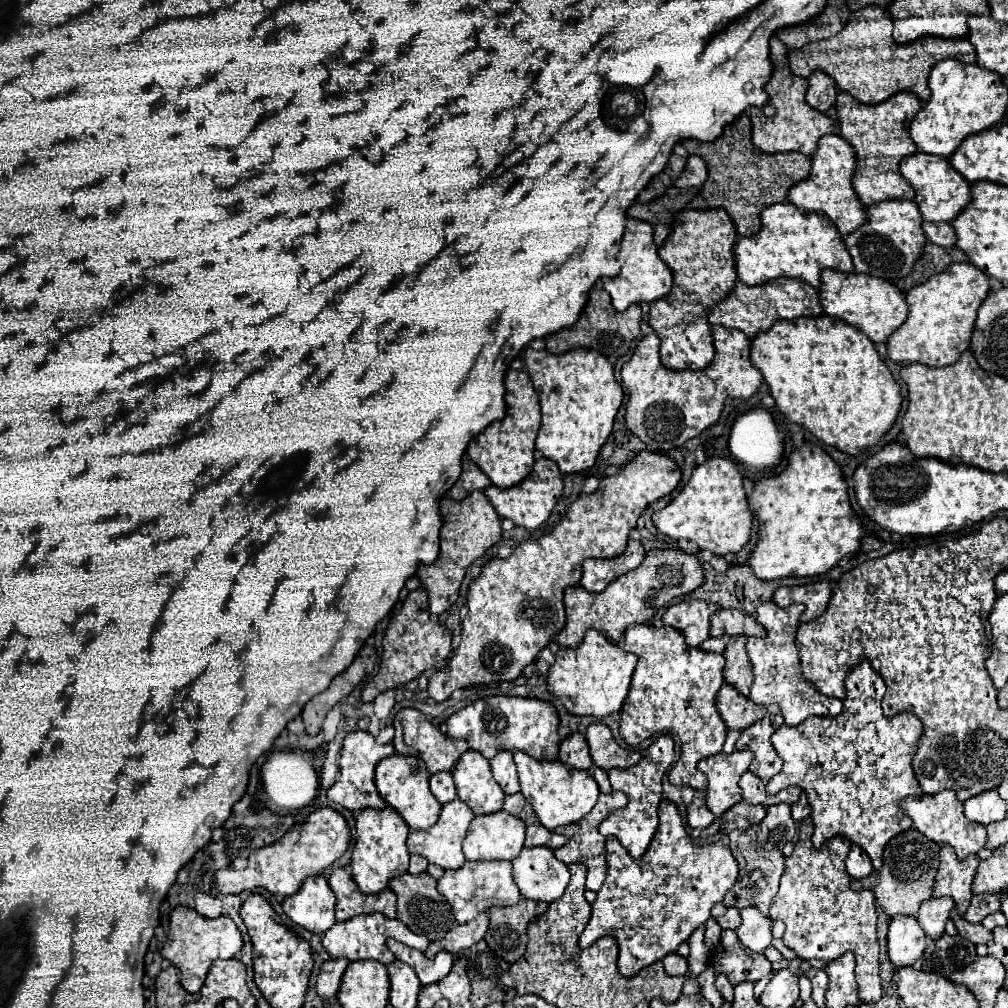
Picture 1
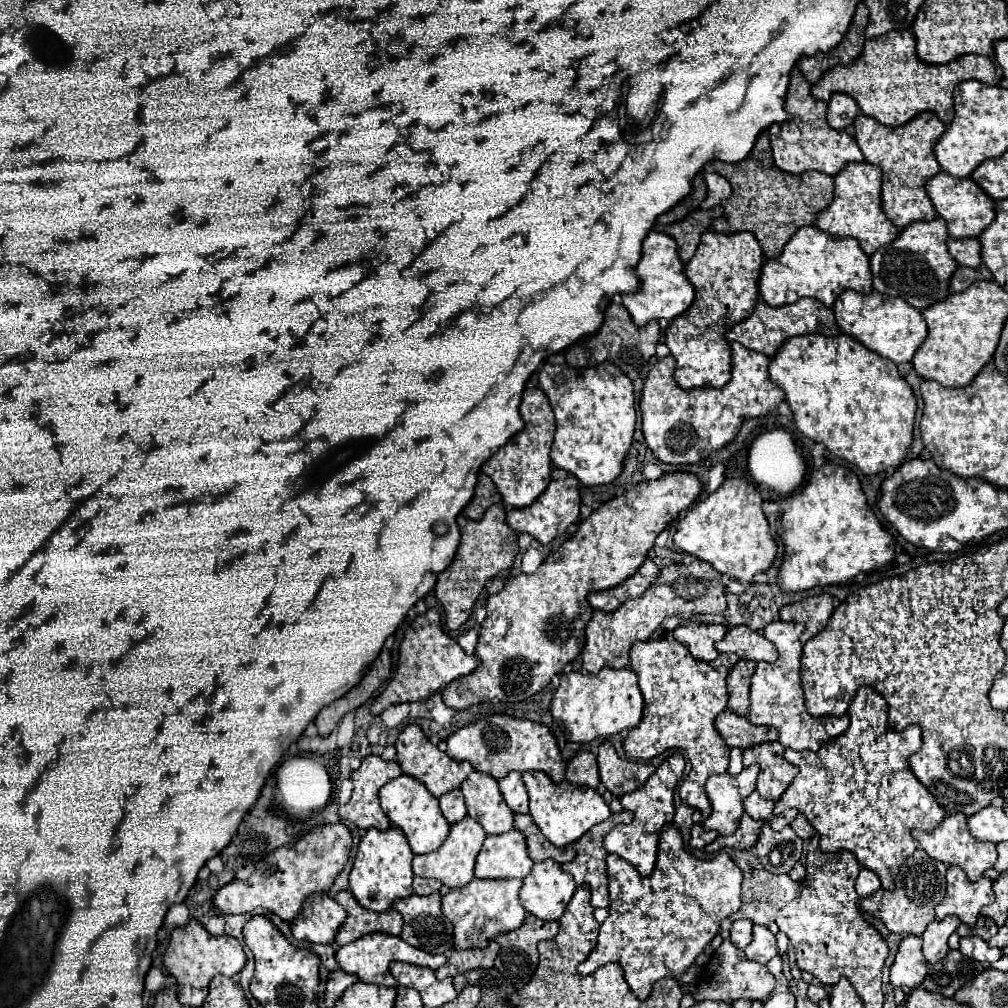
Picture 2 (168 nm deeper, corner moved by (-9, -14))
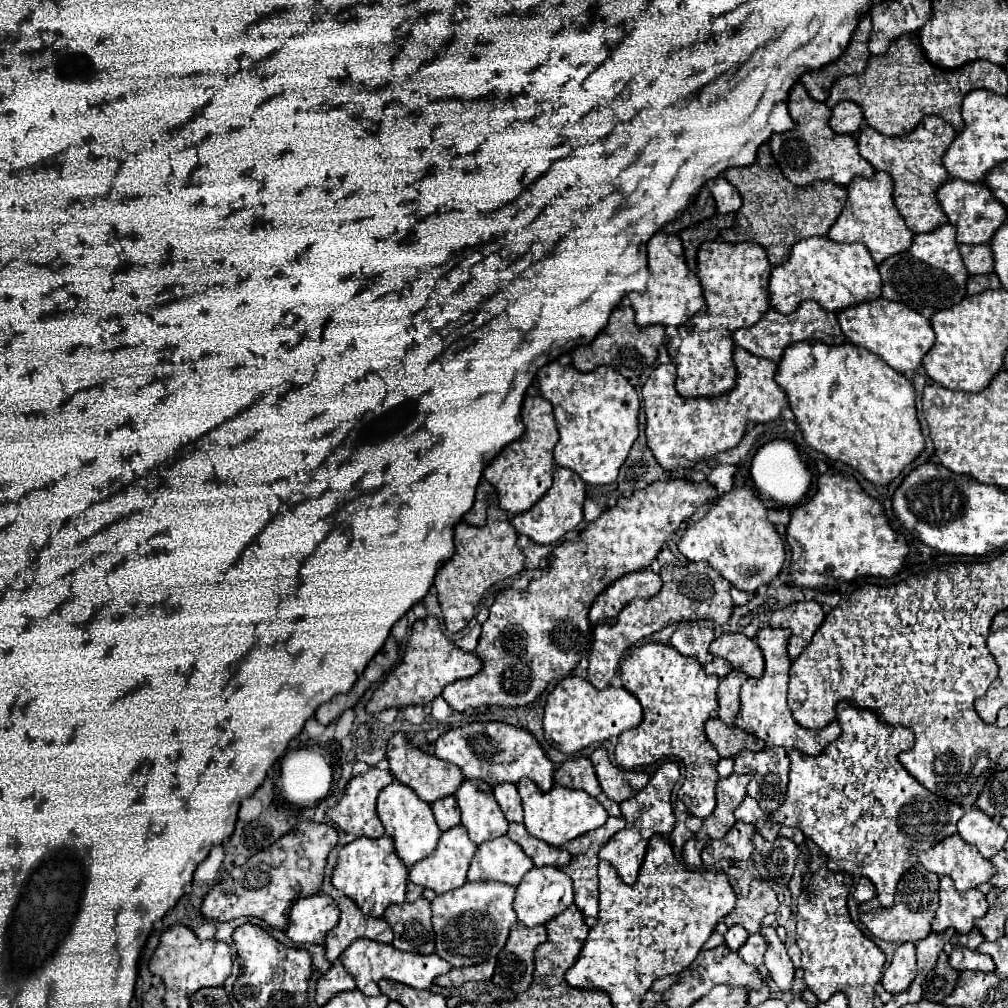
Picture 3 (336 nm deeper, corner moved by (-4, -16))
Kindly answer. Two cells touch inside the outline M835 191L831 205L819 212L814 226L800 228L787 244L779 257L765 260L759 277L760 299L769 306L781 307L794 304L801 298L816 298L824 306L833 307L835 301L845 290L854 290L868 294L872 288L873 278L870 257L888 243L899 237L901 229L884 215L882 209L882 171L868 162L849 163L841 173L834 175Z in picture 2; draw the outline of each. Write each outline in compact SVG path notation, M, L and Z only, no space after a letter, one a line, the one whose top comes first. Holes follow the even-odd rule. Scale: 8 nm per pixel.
M868 162L849 163L841 173L834 175L835 191L831 205L819 212L815 225L830 236L856 238L863 252L871 255L899 237L901 229L884 215L882 209L882 171Z
M816 225L800 228L779 257L765 260L759 277L760 299L769 306L781 307L794 304L801 298L816 298L824 306L833 307L845 290L868 294L873 278L870 257L863 252L856 238L830 236Z

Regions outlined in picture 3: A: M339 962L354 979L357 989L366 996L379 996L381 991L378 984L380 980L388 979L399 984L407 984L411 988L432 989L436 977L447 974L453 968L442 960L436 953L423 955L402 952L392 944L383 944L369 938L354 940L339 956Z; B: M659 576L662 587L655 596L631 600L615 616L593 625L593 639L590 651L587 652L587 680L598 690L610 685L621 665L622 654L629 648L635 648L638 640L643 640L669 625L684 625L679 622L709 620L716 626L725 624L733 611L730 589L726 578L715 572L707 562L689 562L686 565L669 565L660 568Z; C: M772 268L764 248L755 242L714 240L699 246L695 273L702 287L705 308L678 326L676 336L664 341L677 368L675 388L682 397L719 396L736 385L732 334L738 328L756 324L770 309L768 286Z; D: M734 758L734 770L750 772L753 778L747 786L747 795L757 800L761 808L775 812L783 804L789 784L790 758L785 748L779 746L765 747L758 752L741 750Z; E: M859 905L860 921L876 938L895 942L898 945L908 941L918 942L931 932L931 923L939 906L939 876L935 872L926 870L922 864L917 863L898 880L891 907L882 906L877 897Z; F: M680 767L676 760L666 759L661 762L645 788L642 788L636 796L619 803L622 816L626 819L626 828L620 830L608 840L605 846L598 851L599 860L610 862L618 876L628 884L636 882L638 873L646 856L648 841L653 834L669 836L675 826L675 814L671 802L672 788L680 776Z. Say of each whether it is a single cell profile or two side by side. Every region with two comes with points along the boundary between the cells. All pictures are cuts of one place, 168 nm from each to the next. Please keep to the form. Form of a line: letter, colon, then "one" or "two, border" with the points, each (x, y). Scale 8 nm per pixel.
A: one
B: one
C: one
D: one
E: one
F: one

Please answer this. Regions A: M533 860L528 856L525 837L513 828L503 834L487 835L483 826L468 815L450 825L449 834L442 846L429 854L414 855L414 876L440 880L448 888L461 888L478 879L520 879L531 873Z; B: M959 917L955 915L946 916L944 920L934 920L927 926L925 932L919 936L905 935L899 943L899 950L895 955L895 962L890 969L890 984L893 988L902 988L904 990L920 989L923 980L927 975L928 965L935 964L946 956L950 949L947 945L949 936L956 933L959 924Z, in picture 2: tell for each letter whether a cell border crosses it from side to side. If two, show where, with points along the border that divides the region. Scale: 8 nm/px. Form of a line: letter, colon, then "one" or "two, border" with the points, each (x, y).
A: two, border (488, 835), (482, 841), (475, 858), (473, 865), (474, 877)
B: two, border (921, 937), (922, 955), (928, 964)

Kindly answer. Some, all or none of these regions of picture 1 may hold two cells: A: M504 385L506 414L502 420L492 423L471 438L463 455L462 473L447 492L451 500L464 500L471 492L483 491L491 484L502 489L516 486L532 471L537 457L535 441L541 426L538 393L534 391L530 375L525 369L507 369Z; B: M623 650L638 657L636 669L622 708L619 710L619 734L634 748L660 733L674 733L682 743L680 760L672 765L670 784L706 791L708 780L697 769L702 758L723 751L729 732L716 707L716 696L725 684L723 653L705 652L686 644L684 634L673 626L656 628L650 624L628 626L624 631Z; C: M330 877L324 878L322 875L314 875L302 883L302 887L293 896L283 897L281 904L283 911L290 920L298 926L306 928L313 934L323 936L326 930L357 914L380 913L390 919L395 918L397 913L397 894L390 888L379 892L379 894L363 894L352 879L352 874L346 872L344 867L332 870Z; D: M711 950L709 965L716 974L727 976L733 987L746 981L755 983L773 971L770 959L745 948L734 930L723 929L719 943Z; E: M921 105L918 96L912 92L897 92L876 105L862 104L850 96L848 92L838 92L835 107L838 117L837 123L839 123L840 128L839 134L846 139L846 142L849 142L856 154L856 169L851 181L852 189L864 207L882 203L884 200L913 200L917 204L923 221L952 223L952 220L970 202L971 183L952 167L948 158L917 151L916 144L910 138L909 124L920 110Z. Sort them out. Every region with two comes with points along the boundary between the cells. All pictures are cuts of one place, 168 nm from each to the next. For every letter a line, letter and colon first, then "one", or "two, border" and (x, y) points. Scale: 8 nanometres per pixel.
A: two, border (465, 455), (479, 468), (492, 483)
B: one
C: two, border (327, 880), (327, 884), (336, 898), (334, 907), (336, 920)
D: one
E: two, border (917, 151), (909, 153), (898, 164), (899, 173), (910, 184), (914, 192), (913, 199)

